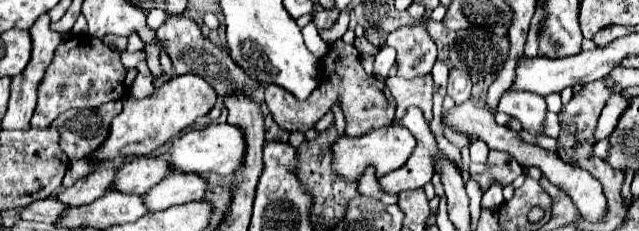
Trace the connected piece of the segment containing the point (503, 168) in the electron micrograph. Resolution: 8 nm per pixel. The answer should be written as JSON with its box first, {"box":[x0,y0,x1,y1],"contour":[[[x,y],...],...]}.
{"box":[471,153,523,191],"contour":[[[489,153],[487,165],[491,167],[487,173],[483,175],[471,175],[475,181],[479,181],[481,189],[485,191],[493,181],[499,181],[503,185],[513,183],[519,175],[523,175],[523,167],[517,161],[507,161],[509,155],[507,153]]]}

